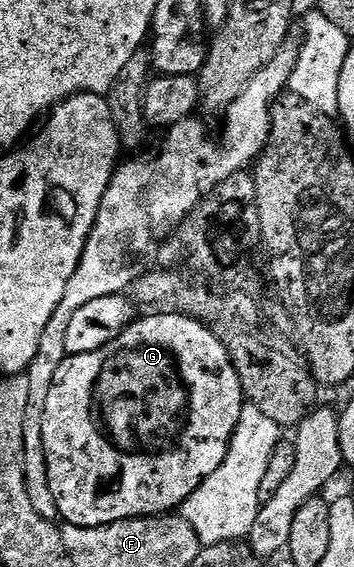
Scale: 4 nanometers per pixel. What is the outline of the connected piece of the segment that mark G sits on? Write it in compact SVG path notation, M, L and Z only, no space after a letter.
M151 313L148 319L138 318L131 326L121 332L108 347L99 351L73 355L64 359L53 377L53 389L49 389L49 398L45 400L43 418L43 448L47 454L47 476L53 501L59 510L59 519L72 527L104 527L126 519L158 517L164 513L182 508L183 503L205 482L225 461L231 448L231 439L243 413L245 398L242 382L237 369L225 349L225 345L215 335L206 322L190 315L176 313Z

